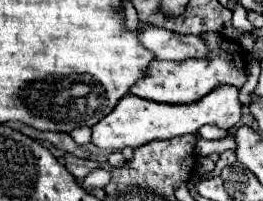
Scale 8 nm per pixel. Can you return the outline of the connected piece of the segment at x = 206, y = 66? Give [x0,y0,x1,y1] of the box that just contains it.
[130,33,246,103]

